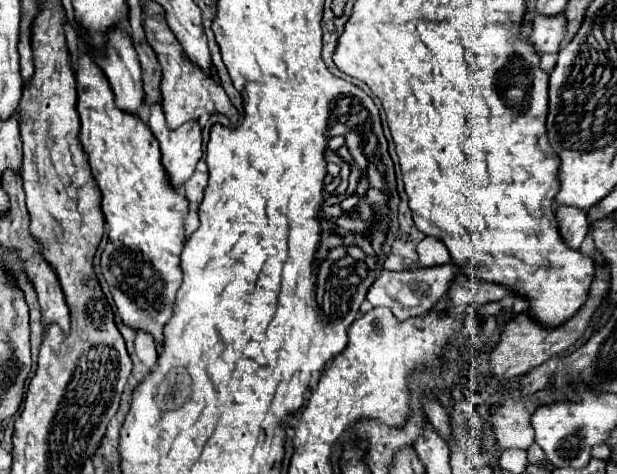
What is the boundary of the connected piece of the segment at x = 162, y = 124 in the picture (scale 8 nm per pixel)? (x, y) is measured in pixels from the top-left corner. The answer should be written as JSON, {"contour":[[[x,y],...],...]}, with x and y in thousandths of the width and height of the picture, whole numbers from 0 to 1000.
{"contour":[[[243,224],[240,266],[253,295],[259,300],[263,350],[279,397],[292,397],[318,359],[327,329],[327,287],[321,257],[298,262],[288,274],[269,270],[269,249],[263,245],[263,224]]]}

